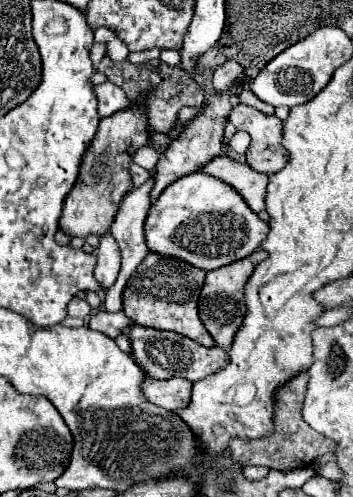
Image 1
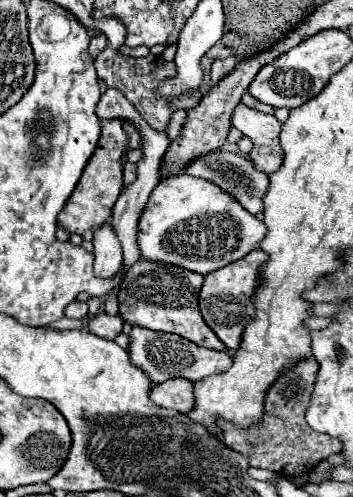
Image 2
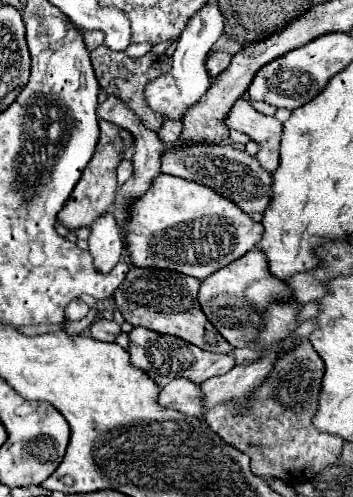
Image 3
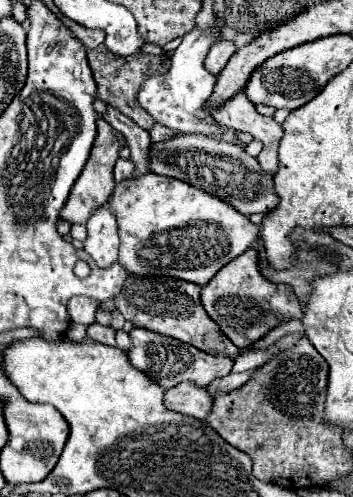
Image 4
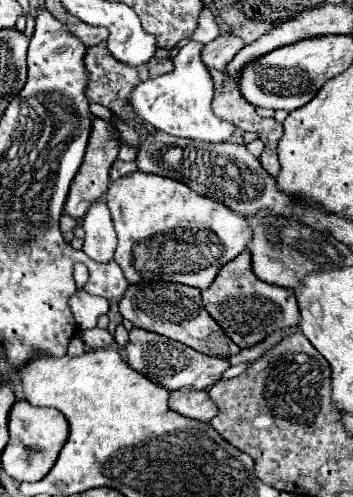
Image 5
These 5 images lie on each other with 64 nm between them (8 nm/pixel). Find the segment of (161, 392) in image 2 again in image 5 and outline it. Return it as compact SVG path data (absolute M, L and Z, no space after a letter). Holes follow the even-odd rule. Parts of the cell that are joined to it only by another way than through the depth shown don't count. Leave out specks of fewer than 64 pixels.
M194 388L174 390L170 392L168 406L178 414L200 422L210 422L216 416L216 404L210 400L206 390L194 390Z

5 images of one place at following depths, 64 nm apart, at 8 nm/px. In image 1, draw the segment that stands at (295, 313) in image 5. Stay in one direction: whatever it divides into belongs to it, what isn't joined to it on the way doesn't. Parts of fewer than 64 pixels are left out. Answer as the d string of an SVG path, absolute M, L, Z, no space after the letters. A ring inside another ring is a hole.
M258 248L250 256L238 260L238 262L232 262L228 266L216 268L216 270L206 274L206 282L204 282L204 288L200 292L200 320L202 320L204 328L210 332L210 336L214 338L214 342L224 350L230 348L232 338L246 316L246 304L244 304L244 290L242 288L244 288L248 276L254 272L256 264L262 262L266 256L268 256L268 252Z

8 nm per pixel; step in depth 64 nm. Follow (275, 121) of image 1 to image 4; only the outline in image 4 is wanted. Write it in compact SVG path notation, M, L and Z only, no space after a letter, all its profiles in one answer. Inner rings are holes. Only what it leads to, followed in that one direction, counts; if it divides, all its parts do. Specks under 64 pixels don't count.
M244 92L236 94L224 108L216 108L212 112L214 120L220 126L240 130L240 132L250 132L254 138L262 140L264 148L258 156L260 166L268 172L274 174L278 170L278 142L282 138L282 126L274 118L266 118L256 112L254 104L246 98Z

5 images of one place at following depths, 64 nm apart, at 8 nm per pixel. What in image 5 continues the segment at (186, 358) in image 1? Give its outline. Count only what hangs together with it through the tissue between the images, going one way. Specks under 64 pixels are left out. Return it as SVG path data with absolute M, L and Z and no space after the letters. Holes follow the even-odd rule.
M132 328L130 330L130 342L126 346L126 362L138 370L140 374L144 374L146 378L150 378L156 384L162 384L166 390L176 390L176 388L196 388L196 390L204 390L212 384L216 384L224 370L230 368L230 362L224 358L216 358L216 356L206 356L196 352L194 348L174 342L166 336L148 332L148 330L140 330L140 328Z

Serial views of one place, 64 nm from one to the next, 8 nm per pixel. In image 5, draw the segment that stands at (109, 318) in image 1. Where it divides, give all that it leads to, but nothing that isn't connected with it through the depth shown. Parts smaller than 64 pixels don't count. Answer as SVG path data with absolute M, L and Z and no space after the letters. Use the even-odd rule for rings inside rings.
M90 328L90 330L84 330L84 344L88 348L104 348L104 346L112 346L114 344L114 338L108 330L104 328Z

